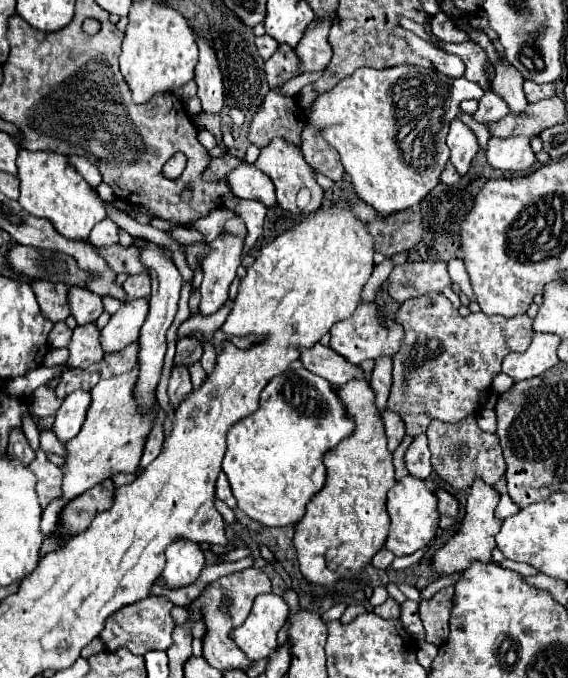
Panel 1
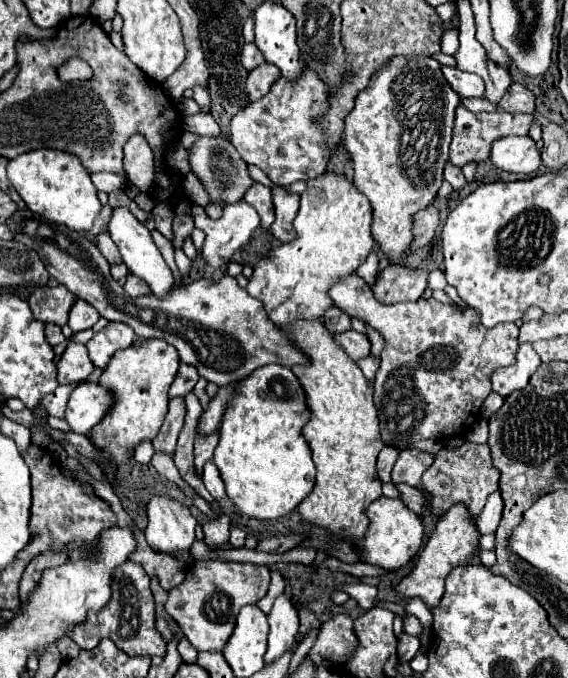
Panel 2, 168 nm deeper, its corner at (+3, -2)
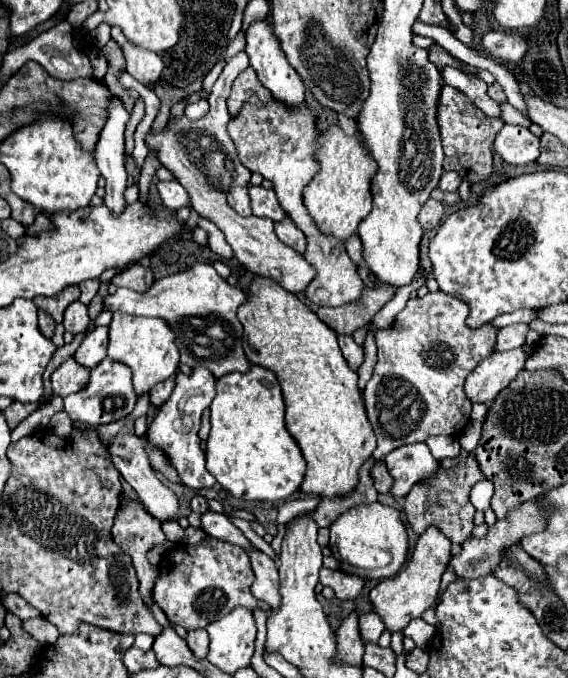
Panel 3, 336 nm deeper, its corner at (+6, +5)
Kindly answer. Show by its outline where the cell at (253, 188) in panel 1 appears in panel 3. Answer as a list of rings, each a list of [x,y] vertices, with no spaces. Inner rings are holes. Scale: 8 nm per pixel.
[[[249,186],[249,196],[255,216],[271,218],[273,222],[285,218],[285,210],[279,206],[277,194],[273,190],[267,190],[263,186]]]

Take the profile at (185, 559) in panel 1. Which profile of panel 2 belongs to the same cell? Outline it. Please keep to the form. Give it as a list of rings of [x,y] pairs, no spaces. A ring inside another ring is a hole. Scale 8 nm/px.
[[[152,495],[148,501],[148,527],[146,527],[146,539],[148,545],[154,551],[160,553],[174,553],[178,549],[190,549],[190,545],[194,543],[194,527],[196,527],[196,519],[192,517],[192,513],[188,511],[186,505],[182,505],[178,499],[172,499],[168,495]]]

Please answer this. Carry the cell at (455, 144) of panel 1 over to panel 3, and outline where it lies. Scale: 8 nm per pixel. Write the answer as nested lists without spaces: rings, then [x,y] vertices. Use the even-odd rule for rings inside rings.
[[[449,170],[449,172],[445,172],[445,174],[441,176],[439,188],[441,188],[441,190],[445,190],[445,192],[457,192],[459,184],[461,184],[461,178],[459,178],[459,174],[455,174],[453,170]]]

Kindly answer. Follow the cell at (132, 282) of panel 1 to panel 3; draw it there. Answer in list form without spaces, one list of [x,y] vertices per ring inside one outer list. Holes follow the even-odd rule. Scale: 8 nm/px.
[[[133,264],[129,268],[125,268],[123,272],[119,272],[113,280],[115,286],[123,286],[123,288],[131,288],[135,292],[145,292],[151,288],[151,284],[155,282],[151,268],[143,266],[143,264]]]

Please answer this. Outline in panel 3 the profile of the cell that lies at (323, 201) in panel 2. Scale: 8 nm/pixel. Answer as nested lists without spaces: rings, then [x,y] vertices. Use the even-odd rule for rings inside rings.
[[[329,126],[325,132],[321,132],[317,160],[321,170],[305,186],[303,204],[323,234],[347,242],[357,234],[359,222],[371,212],[369,182],[377,170],[377,164],[359,142],[359,138],[345,136],[339,126]]]

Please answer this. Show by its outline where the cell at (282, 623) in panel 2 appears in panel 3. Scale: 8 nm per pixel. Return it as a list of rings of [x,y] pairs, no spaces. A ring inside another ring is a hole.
[[[259,550],[249,552],[249,556],[251,556],[253,572],[255,572],[255,582],[251,586],[251,592],[255,598],[269,604],[269,612],[275,614],[275,610],[279,610],[279,606],[281,606],[277,564],[275,564],[275,560],[271,560],[267,554],[263,554]]]

